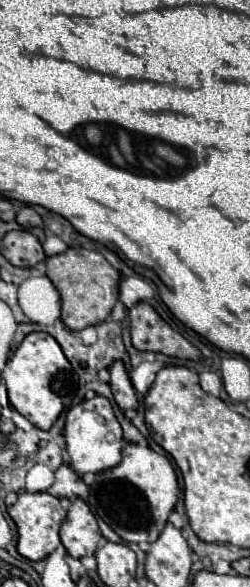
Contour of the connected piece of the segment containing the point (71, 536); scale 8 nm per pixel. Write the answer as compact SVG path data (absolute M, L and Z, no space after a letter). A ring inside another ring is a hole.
M75 499L67 511L67 517L61 525L61 543L73 557L93 555L97 543L101 539L101 531L97 527L97 519L89 511L83 499Z

